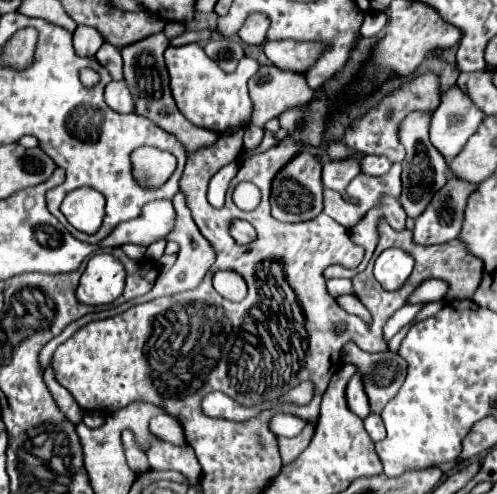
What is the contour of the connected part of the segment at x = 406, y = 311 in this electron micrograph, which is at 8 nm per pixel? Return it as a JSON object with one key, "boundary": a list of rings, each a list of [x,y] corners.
{"boundary":[[[403,306],[403,308],[399,308],[399,310],[387,320],[387,324],[383,326],[383,340],[385,340],[385,342],[391,340],[393,334],[397,334],[403,326],[411,324],[413,318],[415,318],[415,314],[417,314],[421,308],[423,308],[423,306]]]}

